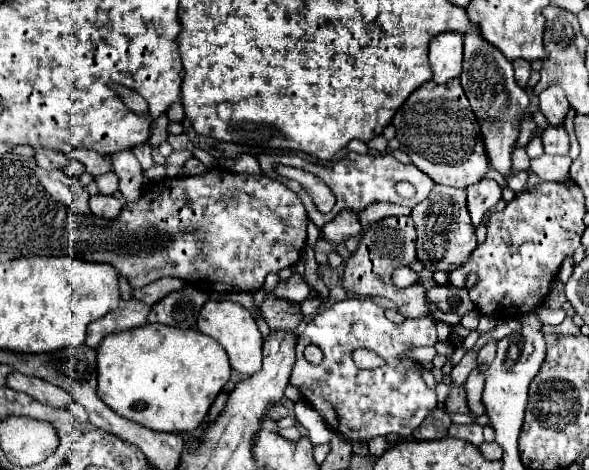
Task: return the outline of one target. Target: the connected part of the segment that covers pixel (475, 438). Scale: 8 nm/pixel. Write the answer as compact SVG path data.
M470 423L470 425L450 425L450 435L452 437L458 437L458 439L464 439L464 441L470 441L474 445L480 445L484 441L482 437L482 427L478 423Z

